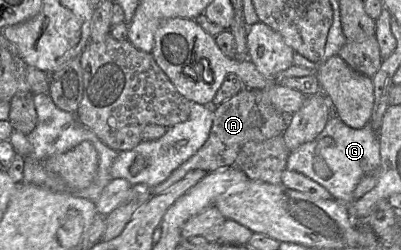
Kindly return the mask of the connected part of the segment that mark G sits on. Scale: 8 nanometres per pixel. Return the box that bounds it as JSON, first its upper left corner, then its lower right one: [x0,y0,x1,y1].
[286,114,380,206]

